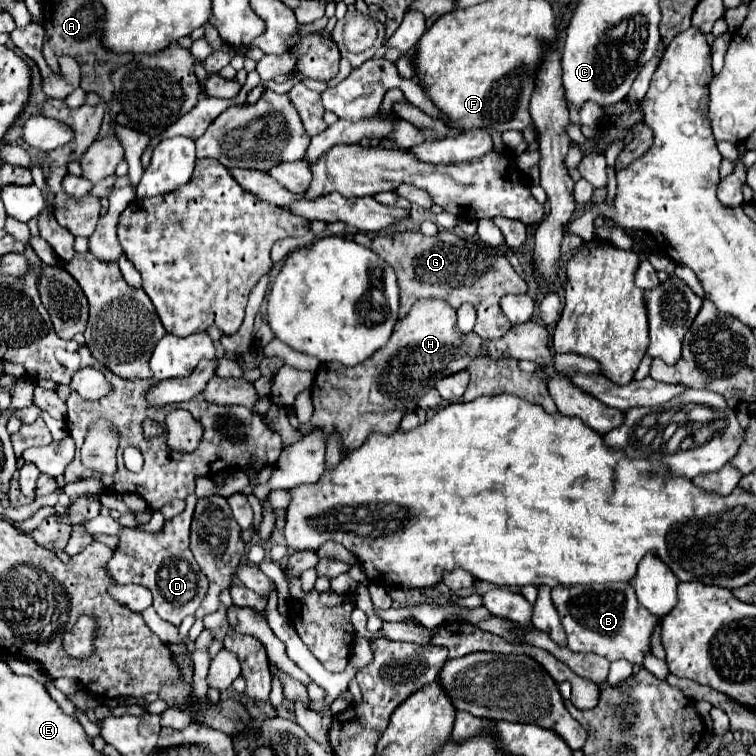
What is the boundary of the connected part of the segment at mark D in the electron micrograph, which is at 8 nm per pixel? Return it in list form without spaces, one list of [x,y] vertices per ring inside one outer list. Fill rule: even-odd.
[[[195,493],[189,495],[189,499],[185,499],[185,511],[165,521],[165,529],[159,535],[149,535],[125,527],[119,535],[119,545],[107,565],[109,575],[113,575],[117,583],[135,583],[147,587],[153,593],[153,607],[157,615],[177,627],[187,615],[193,615],[197,611],[209,589],[209,581],[205,579],[205,575],[201,575],[201,569],[197,567],[197,561],[189,551],[189,525],[195,501]]]

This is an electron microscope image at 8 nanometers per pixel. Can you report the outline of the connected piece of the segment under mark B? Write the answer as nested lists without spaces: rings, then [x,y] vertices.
[[[631,583],[555,587],[551,599],[559,611],[571,651],[595,653],[609,661],[627,659],[641,665],[643,655],[649,651],[649,637],[657,625],[657,617],[639,605]]]

